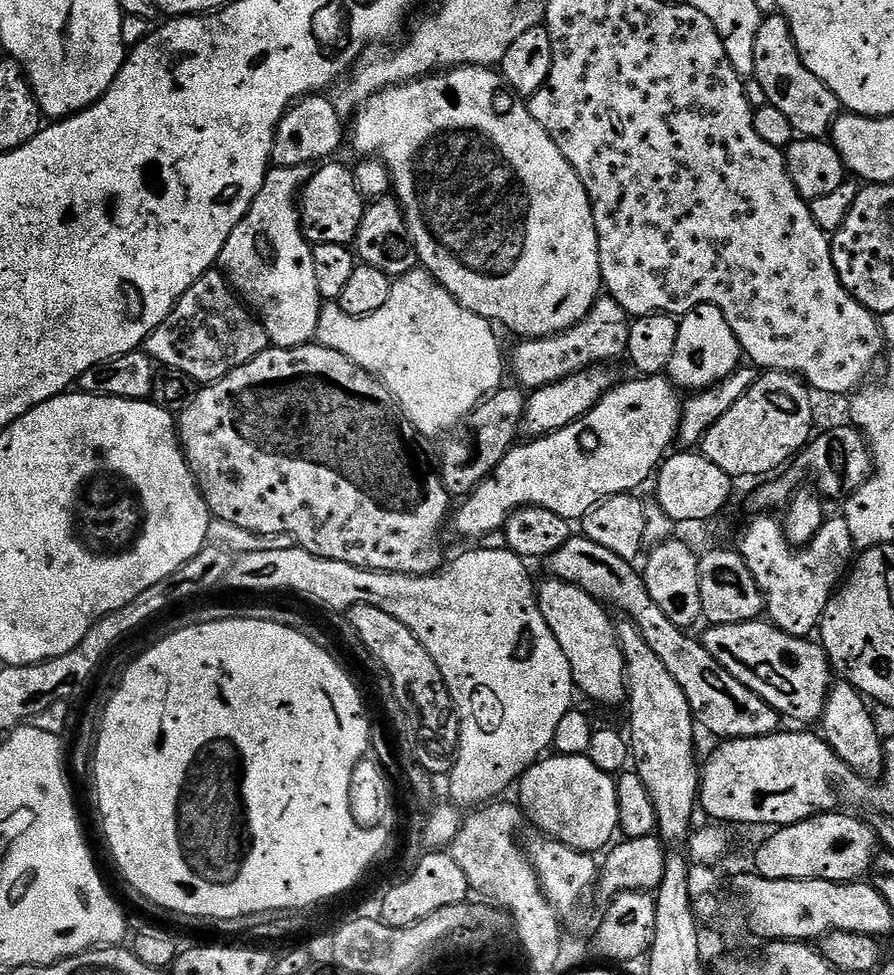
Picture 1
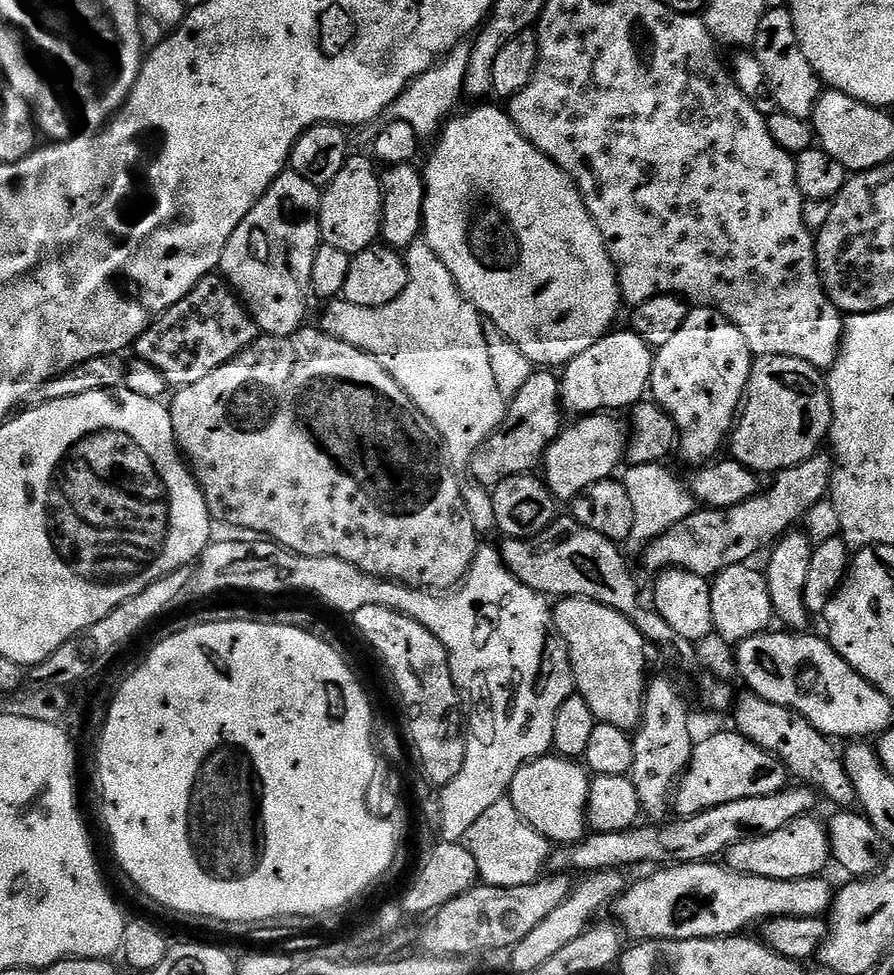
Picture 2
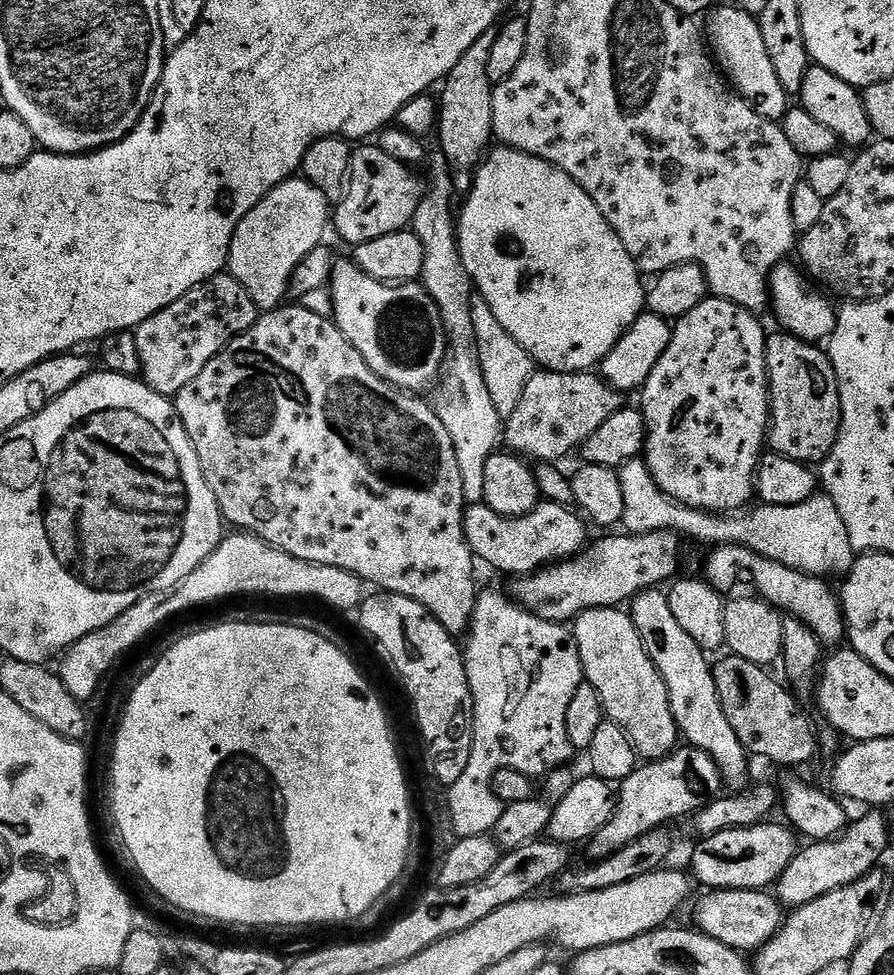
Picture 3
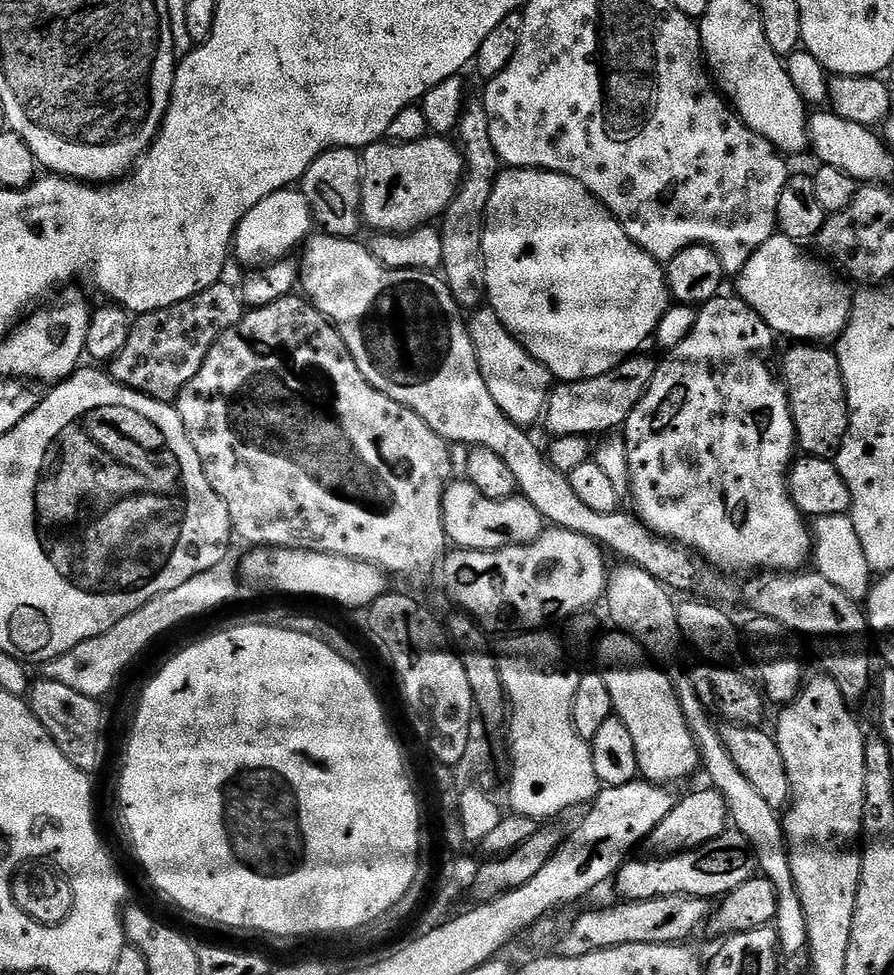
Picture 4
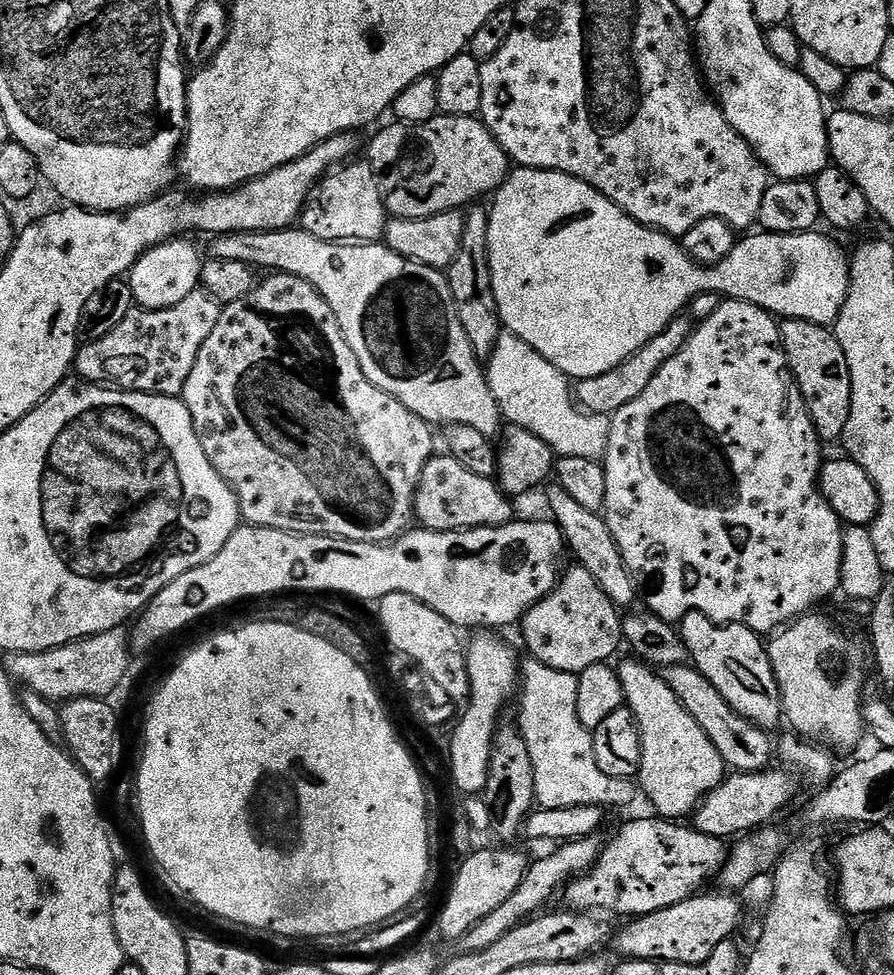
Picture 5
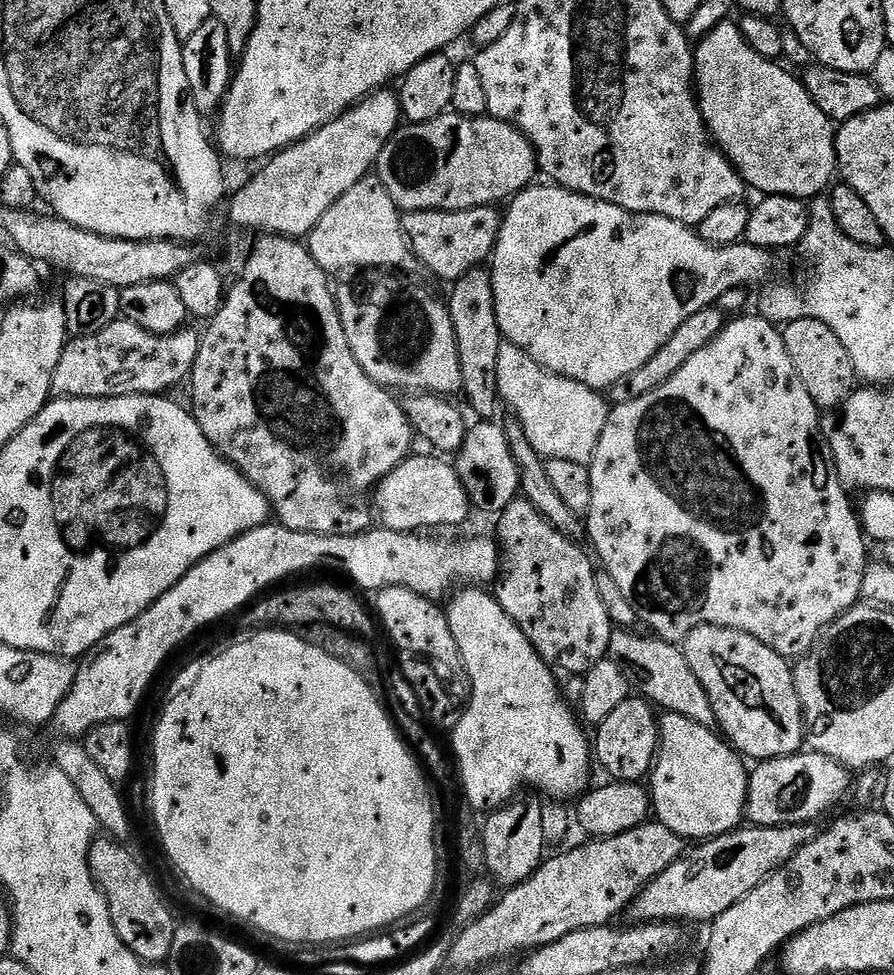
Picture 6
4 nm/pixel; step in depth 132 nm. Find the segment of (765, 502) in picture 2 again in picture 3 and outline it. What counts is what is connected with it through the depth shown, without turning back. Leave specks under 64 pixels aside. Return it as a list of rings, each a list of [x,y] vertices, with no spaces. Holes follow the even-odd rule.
[[[658,530],[641,536],[635,534],[612,535],[616,534],[605,535],[608,537],[598,541],[597,544],[589,543],[579,556],[574,556],[570,560],[561,560],[559,564],[549,564],[548,567],[532,573],[531,576],[519,577],[513,583],[516,585],[512,588],[513,593],[511,592],[515,603],[543,620],[572,622],[586,610],[620,608],[627,605],[638,593],[646,591],[647,588],[663,585],[663,580],[671,581],[677,575],[675,572],[680,568],[680,542],[682,542],[677,533]]]

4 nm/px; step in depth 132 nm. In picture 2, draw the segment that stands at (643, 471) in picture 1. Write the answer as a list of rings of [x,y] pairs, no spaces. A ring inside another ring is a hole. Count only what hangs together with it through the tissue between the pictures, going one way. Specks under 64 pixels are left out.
[[[612,414],[585,415],[577,419],[580,420],[577,424],[572,424],[569,428],[567,425],[561,431],[560,437],[548,447],[542,465],[542,476],[553,496],[561,501],[571,502],[590,486],[617,475],[618,469],[626,460],[630,432],[616,418]]]

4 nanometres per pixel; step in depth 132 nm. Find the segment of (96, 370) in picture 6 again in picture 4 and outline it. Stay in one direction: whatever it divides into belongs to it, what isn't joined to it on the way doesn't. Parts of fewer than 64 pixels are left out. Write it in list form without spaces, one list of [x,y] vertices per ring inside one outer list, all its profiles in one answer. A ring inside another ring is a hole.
[[[221,282],[169,308],[137,315],[128,329],[126,346],[122,346],[120,353],[110,361],[112,380],[155,400],[175,401],[186,382],[190,382],[190,378],[194,378],[194,374],[202,370],[202,362],[206,362],[206,354],[214,346],[216,339],[235,326],[244,317],[245,311],[246,305],[241,293],[237,289],[235,292],[227,282]]]

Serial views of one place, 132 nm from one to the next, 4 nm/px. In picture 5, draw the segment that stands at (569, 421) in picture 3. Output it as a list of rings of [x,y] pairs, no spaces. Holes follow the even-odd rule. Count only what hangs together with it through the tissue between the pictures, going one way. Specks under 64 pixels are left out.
[[[687,315],[677,316],[675,320],[668,323],[666,330],[662,330],[662,334],[646,342],[646,346],[639,348],[630,358],[626,358],[626,362],[622,362],[614,370],[598,378],[579,381],[574,388],[574,399],[577,405],[593,416],[611,417],[613,412],[622,410],[622,406],[634,402],[634,398],[638,398],[638,394],[642,394],[642,390],[646,390],[646,386],[654,382],[654,374],[658,374],[658,370],[662,370],[662,366],[666,366],[666,362],[670,362],[670,358],[674,358],[674,354],[682,350],[682,346],[692,336],[693,331],[693,321]]]

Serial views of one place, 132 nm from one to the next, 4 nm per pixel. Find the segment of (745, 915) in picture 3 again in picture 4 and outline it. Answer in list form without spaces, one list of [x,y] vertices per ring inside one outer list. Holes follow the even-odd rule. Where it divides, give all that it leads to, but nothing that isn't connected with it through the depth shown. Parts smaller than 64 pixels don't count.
[[[672,894],[662,898],[620,902],[617,908],[604,908],[601,912],[584,912],[561,938],[558,952],[566,958],[582,958],[582,954],[594,954],[598,950],[610,950],[631,944],[688,942],[713,915],[713,905],[708,904],[711,903],[703,896]]]

